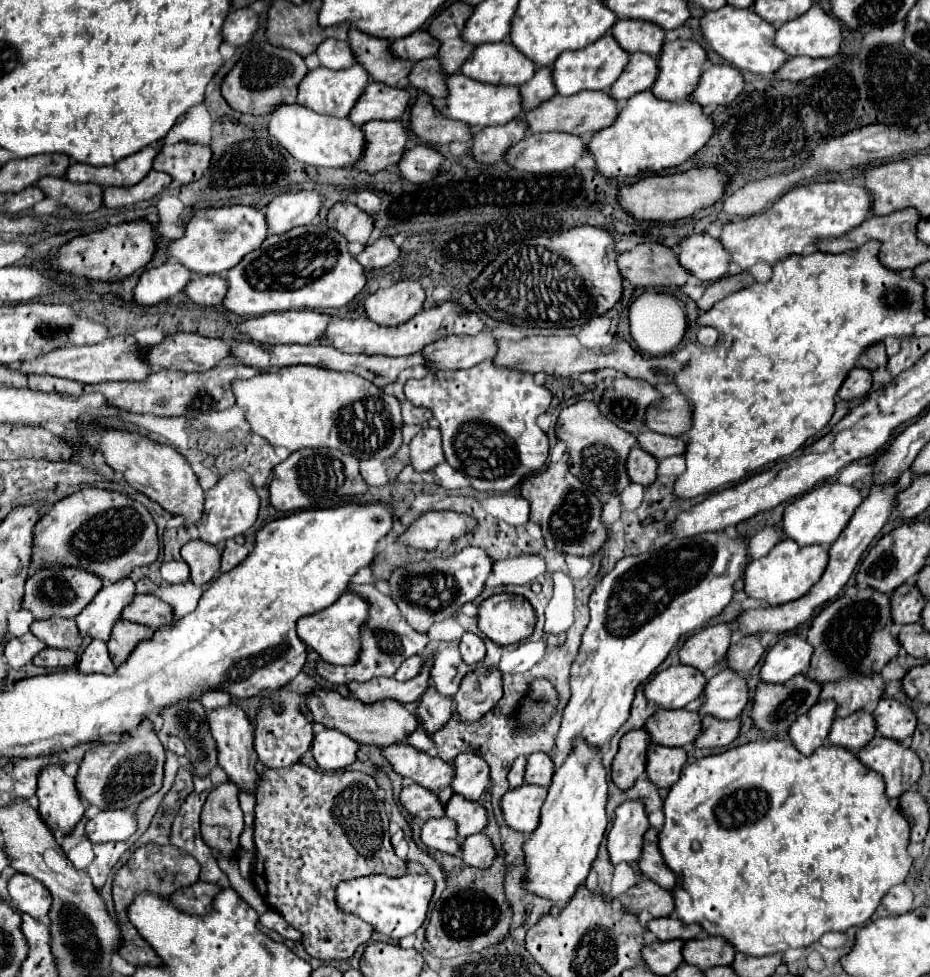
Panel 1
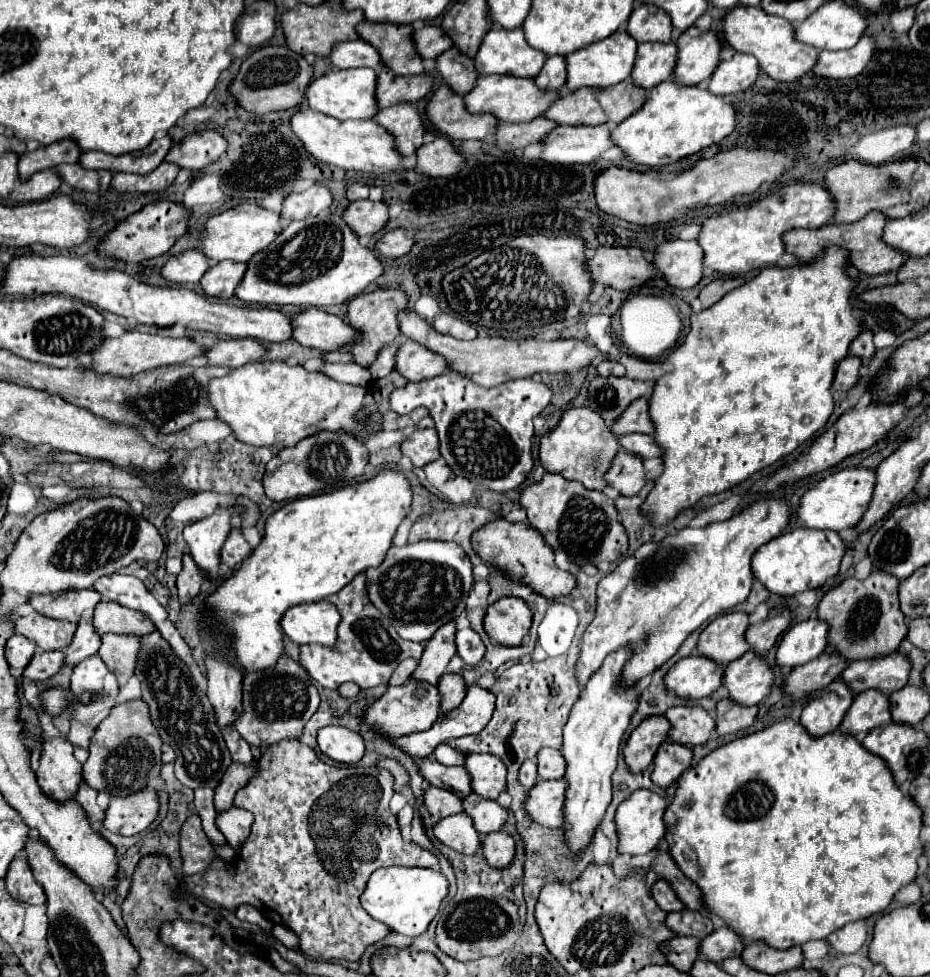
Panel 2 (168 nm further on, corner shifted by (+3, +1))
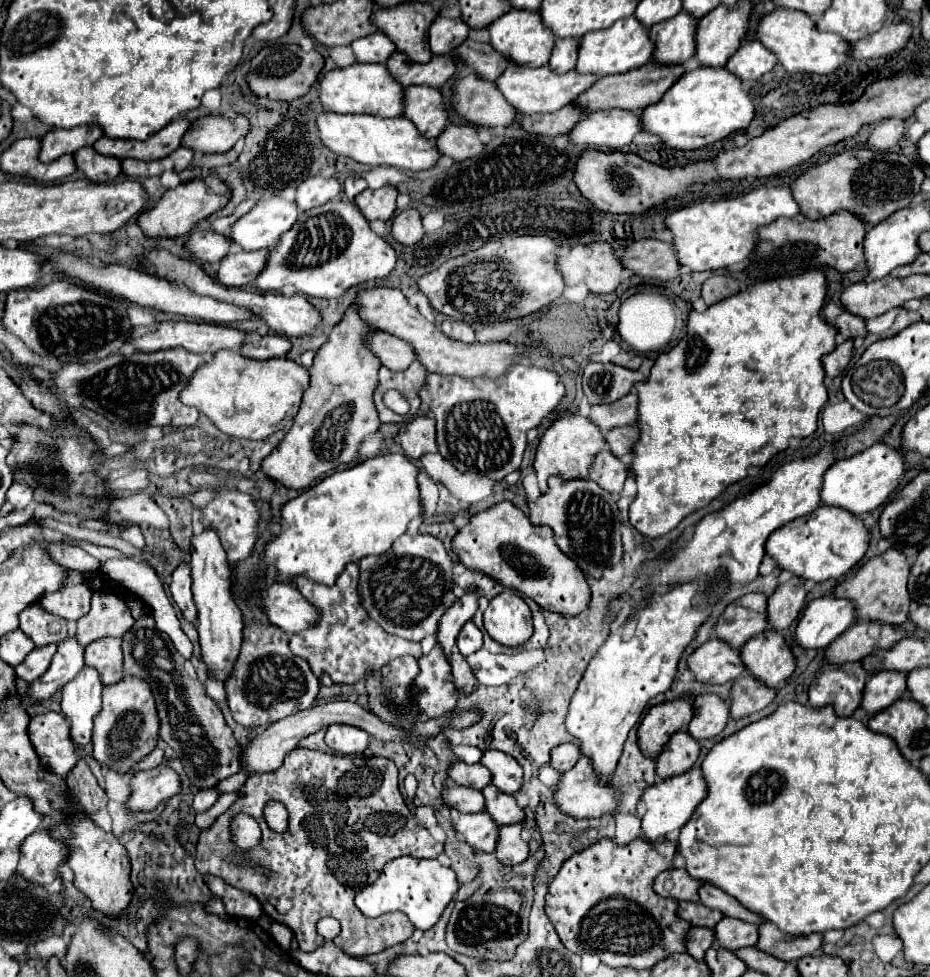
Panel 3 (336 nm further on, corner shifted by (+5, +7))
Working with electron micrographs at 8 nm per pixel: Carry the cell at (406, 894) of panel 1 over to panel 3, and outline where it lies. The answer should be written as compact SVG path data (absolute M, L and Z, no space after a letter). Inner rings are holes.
M399 856L395 860L389 860L387 866L383 866L379 878L355 896L355 906L369 918L377 918L387 912L403 912L405 916L409 916L411 924L417 930L429 930L437 924L441 912L453 900L457 888L459 886L455 872L439 864L439 860Z

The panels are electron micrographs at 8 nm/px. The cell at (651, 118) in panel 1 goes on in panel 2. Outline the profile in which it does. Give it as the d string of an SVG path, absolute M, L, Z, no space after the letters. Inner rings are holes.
M671 78L655 86L645 106L613 130L613 142L623 148L635 164L659 168L721 142L735 130L735 124L733 104L723 96L715 96L699 86L681 86Z

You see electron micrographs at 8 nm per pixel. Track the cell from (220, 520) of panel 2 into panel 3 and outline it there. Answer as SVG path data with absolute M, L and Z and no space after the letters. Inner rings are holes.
M203 528L201 534L191 538L191 576L193 576L193 598L199 610L199 644L201 644L201 660L209 668L209 676L227 682L235 668L235 660L239 656L241 646L241 630L243 630L243 614L231 596L231 570L225 558L219 536L213 528Z

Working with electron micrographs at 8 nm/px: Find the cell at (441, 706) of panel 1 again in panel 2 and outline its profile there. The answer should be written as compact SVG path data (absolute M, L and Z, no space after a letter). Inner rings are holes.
M449 672L443 674L443 678L439 682L439 692L443 696L441 712L449 712L449 710L457 708L465 698L465 690L467 690L467 684L461 674L449 674Z

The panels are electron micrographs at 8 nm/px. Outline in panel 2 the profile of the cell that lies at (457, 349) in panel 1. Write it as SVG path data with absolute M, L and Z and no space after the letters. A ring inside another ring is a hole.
M413 340L401 342L401 346L395 354L395 368L409 382L433 378L433 376L445 374L449 370L447 362L443 362L441 356L433 354L431 350L425 350L425 346L421 346Z

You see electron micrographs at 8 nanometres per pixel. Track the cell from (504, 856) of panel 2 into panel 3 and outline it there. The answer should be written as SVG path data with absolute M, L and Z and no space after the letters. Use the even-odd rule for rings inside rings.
M509 824L499 828L499 844L495 856L503 864L521 864L529 856L529 846L521 838L521 824Z

